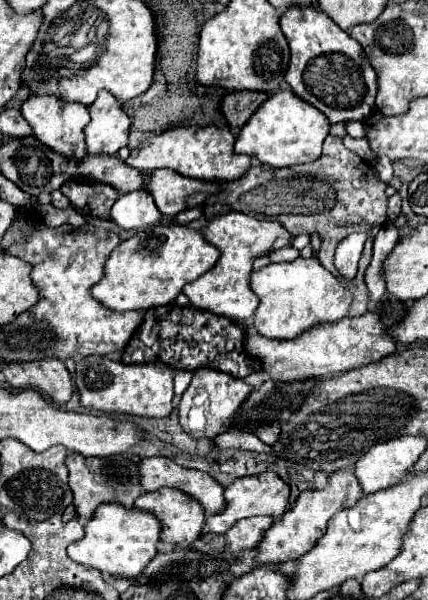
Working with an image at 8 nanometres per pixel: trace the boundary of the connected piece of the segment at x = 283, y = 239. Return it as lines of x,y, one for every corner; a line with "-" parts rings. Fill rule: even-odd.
230,211
226,215
214,217
206,229
204,237
208,243
220,249
220,259
218,263
204,275
200,275
196,281
184,287
184,293
188,295
190,303
198,309
208,309
210,313
216,315
226,315
234,321
244,321
250,315
254,315
254,309
258,309
258,299
254,297
254,291
250,289
250,273
252,273
252,263
258,257
268,255
272,249
278,247
288,247
294,239
284,225
278,221
258,221
252,219
244,213

